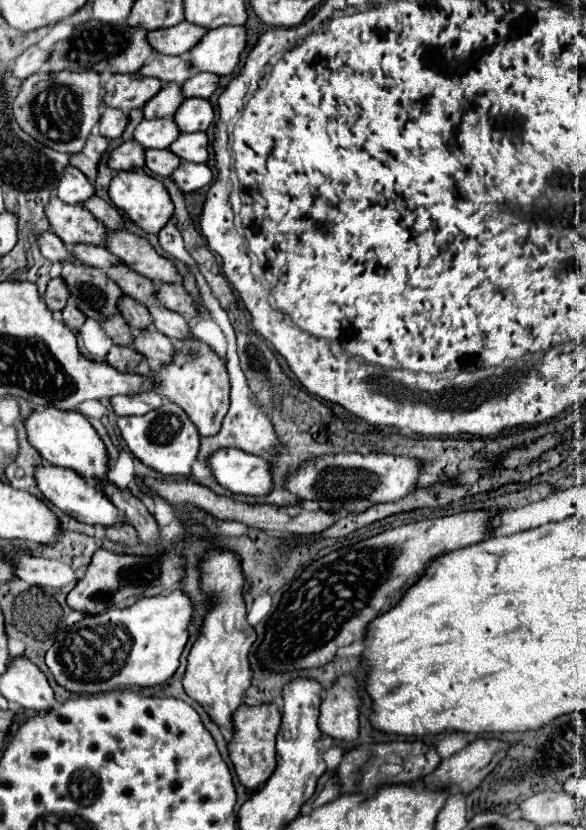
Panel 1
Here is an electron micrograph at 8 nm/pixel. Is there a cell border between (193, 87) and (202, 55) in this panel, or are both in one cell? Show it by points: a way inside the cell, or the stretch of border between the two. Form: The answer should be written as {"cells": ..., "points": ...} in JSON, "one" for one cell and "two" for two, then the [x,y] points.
{"cells":"two","points":[[192,73],[202,72],[219,76]]}

